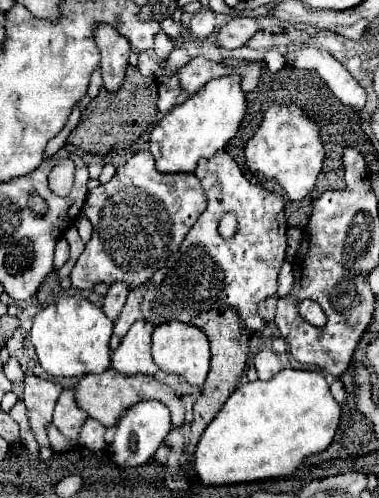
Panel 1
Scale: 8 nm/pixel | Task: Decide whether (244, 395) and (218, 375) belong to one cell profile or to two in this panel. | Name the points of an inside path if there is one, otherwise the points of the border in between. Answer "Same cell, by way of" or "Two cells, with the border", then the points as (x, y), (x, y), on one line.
Two cells, with the border (193, 453), (201, 434), (209, 425), (209, 422), (215, 418), (217, 412), (229, 399), (229, 396), (243, 381)

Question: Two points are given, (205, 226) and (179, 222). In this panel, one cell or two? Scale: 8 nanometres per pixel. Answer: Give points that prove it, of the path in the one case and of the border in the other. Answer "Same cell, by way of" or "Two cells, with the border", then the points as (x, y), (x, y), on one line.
Two cells, with the border (156, 272), (177, 252), (193, 224), (197, 222), (199, 216), (206, 210), (208, 202), (207, 193), (194, 172)

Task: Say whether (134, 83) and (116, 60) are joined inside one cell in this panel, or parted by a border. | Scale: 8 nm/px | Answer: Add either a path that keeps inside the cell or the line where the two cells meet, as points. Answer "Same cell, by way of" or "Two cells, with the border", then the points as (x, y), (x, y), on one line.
Two cells, with the border (102, 89), (108, 90), (108, 93), (117, 93), (117, 90), (120, 90), (121, 86), (123, 85), (126, 76), (126, 71), (129, 65)

